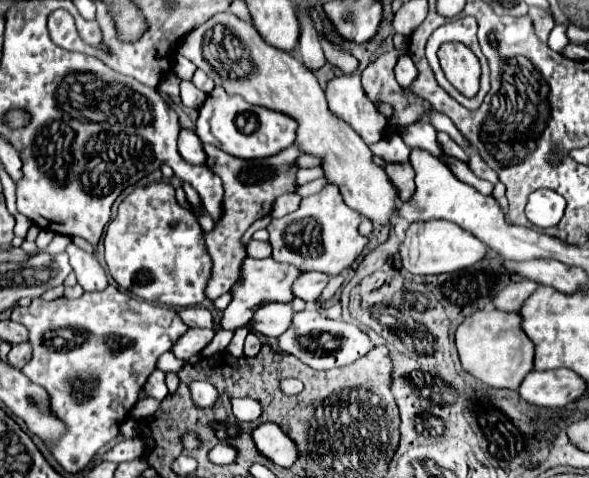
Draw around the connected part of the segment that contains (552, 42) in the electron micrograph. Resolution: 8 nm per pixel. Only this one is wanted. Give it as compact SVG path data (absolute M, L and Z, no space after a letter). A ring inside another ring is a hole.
M555 25L553 27L553 31L551 31L551 35L549 35L549 47L553 49L553 51L557 51L557 53L563 53L563 49L569 45L571 41L567 39L567 35L565 35L565 27L563 25Z

